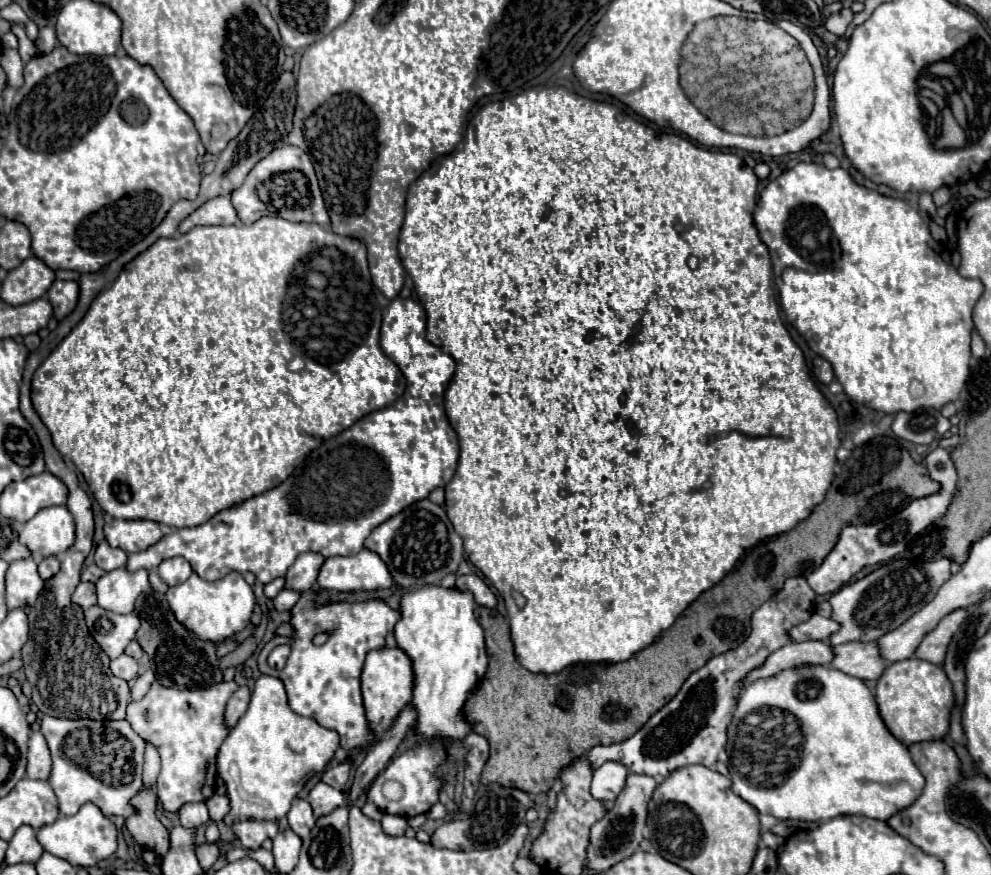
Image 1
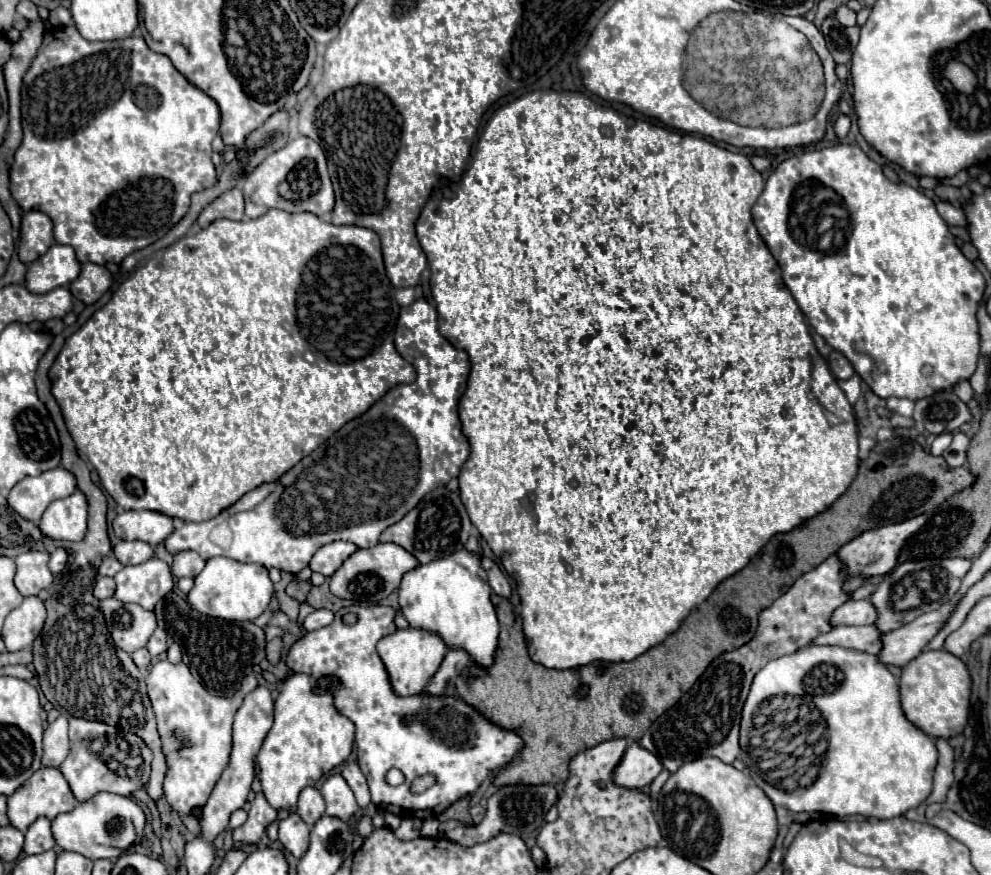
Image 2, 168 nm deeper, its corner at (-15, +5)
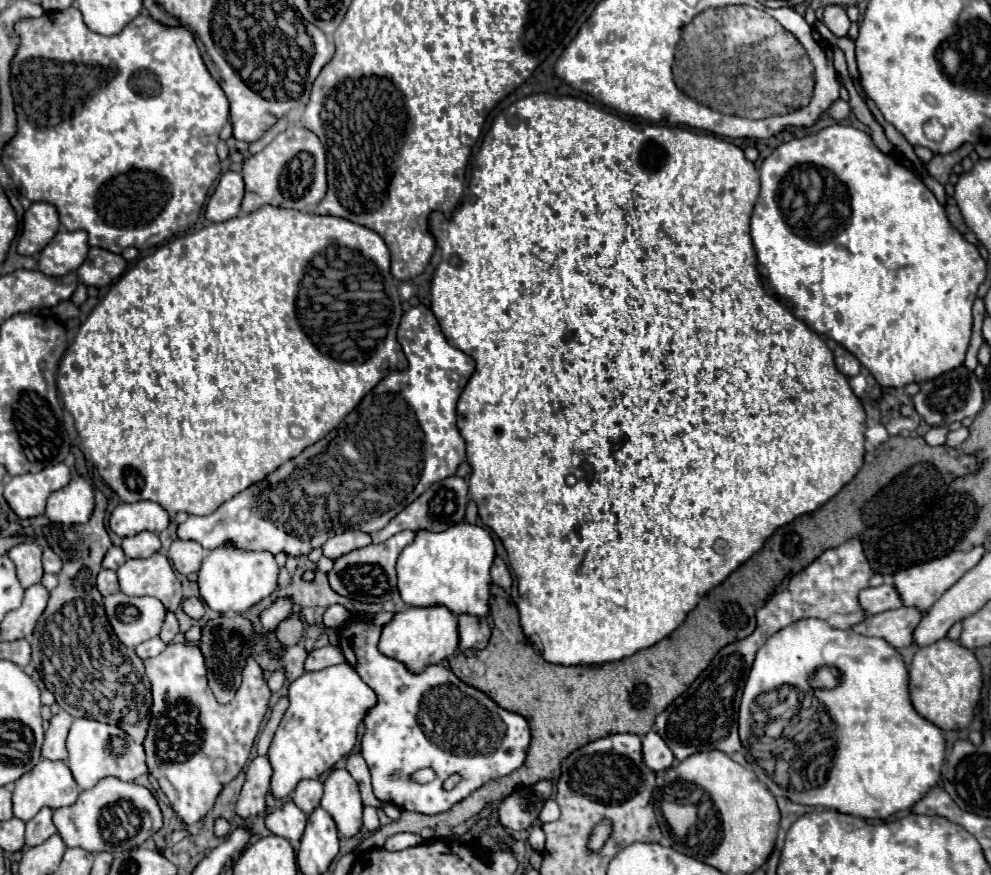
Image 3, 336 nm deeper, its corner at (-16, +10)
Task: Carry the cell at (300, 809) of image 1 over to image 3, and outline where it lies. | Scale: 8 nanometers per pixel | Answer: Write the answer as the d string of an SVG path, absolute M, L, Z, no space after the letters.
M302 780L298 782L294 794L292 794L292 802L296 802L296 806L304 812L310 814L322 798L322 782L320 780Z

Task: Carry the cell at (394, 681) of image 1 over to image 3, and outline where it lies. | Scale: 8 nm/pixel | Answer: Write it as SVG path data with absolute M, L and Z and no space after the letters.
M442 604L424 606L424 608L412 606L402 612L396 612L392 616L392 620L382 626L378 648L384 656L404 662L412 672L424 670L424 666L428 666L428 664L438 664L444 658L450 658L452 654L456 654L460 648L456 614L450 612Z

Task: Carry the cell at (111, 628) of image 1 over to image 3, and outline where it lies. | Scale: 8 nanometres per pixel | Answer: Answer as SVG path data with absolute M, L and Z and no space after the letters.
M116 592L104 598L104 608L118 640L128 648L158 636L166 618L164 604L152 596L134 598Z

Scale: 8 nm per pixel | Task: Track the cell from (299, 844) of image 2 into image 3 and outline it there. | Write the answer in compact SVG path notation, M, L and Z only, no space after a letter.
M292 800L280 802L280 806L274 812L266 814L266 828L276 836L288 838L292 844L296 844L302 838L304 826L306 814L296 804L292 804Z

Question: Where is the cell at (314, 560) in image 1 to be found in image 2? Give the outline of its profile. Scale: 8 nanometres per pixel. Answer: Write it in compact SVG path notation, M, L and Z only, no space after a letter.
M333 541L329 545L323 545L311 559L309 567L311 571L317 571L325 577L331 577L339 567L341 563L351 555L355 553L357 547L353 543L347 543L347 541Z

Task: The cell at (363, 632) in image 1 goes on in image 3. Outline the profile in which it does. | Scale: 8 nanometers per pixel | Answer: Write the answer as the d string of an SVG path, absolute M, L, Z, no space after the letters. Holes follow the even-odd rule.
M356 618L340 634L340 648L348 664L378 696L378 704L368 712L364 720L366 734L362 738L362 758L366 760L370 768L374 794L380 800L390 802L402 810L434 816L434 814L448 812L456 802L470 796L474 790L478 790L486 782L504 778L524 764L524 758L530 746L530 726L524 716L500 708L490 696L476 690L474 686L468 686L452 670L440 664L428 664L418 674L410 672L406 664L384 656L378 650L378 640L380 640L380 626L374 626L370 622L356 620ZM426 766L434 768L436 780L428 784L412 782L410 780L412 772ZM452 774L460 774L462 780L450 792L446 792L442 784Z

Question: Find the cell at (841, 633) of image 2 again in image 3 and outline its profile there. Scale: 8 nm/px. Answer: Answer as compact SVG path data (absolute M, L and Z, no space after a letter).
M902 606L898 610L888 610L876 616L870 616L868 622L860 622L860 626L854 626L858 634L864 636L878 636L884 638L894 648L904 648L914 642L912 634L914 628L920 624L924 612L916 606Z

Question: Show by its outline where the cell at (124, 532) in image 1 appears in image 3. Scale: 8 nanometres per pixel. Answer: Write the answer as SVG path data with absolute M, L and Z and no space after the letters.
M156 502L118 504L108 520L110 530L122 538L138 532L162 532L168 526L168 512Z

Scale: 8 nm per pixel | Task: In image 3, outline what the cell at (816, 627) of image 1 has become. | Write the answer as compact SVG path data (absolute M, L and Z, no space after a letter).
M888 582L888 584L882 584L878 588L862 590L860 592L860 604L864 606L866 614L874 616L874 614L880 614L880 612L886 612L886 610L900 608L902 600L900 600L896 586L892 582Z

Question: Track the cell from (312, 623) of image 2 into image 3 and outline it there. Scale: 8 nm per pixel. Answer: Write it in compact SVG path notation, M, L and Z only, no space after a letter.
M334 604L334 606L330 606L330 608L326 608L326 612L324 612L324 618L322 618L322 622L324 622L324 626L328 626L328 628L346 628L346 624L352 620L352 612L350 610L346 610L344 606L340 606L340 604Z

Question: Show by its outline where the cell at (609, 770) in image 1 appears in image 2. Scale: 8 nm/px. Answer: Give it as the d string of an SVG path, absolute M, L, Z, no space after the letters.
M637 743L627 747L623 753L619 765L613 769L611 779L615 785L625 787L625 789L645 789L659 773L661 773L661 763L651 755L649 751L643 751Z

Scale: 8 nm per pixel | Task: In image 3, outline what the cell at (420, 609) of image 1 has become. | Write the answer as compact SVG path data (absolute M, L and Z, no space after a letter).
M468 520L456 522L442 532L416 530L412 544L408 544L396 564L398 572L398 592L408 606L434 606L444 604L454 614L488 614L488 588L490 588L490 566L494 560L494 540L490 532L478 524L470 524Z

